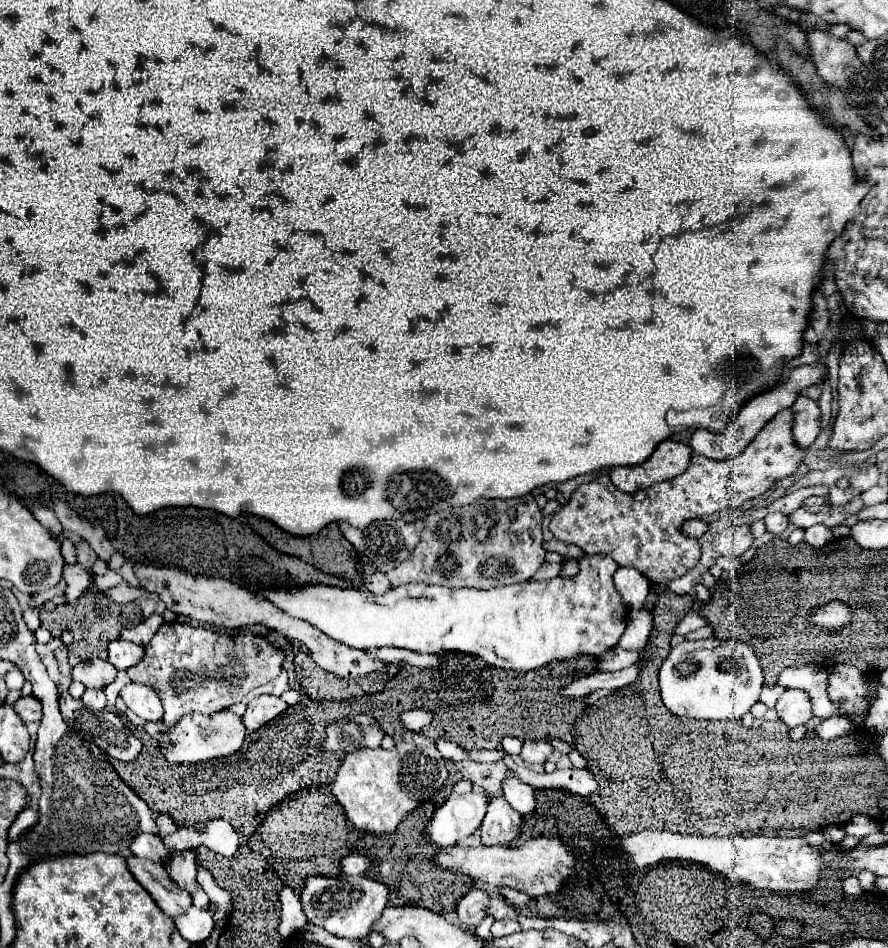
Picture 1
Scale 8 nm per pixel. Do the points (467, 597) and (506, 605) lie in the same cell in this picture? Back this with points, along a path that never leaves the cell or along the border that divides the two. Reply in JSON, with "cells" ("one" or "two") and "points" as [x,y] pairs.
{"cells":"one","points":[[487,604]]}

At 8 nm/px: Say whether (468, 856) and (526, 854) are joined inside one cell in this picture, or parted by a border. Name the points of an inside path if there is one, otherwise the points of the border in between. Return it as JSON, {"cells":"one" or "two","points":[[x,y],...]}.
{"cells":"one","points":[[506,869]]}

